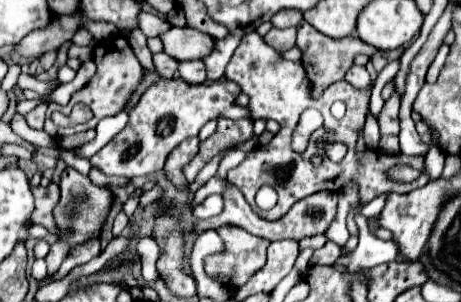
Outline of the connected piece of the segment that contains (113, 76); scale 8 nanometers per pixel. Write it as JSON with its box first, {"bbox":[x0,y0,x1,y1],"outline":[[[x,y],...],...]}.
{"bbox":[45,34,143,138],"outline":[[[115,34],[107,40],[101,40],[97,46],[95,46],[95,64],[97,64],[97,72],[95,76],[81,88],[77,90],[73,96],[71,96],[71,102],[67,106],[59,106],[59,104],[49,104],[47,106],[47,114],[59,110],[59,112],[71,112],[71,108],[81,102],[81,104],[87,104],[91,110],[93,110],[93,118],[87,122],[87,124],[79,124],[75,128],[59,128],[55,126],[49,118],[45,120],[45,132],[53,138],[63,138],[63,136],[69,136],[69,134],[77,134],[77,132],[83,132],[83,130],[89,130],[89,128],[95,128],[97,122],[105,116],[115,116],[117,112],[123,110],[123,106],[127,104],[129,96],[135,92],[137,84],[141,82],[143,78],[143,66],[139,64],[139,60],[135,58],[127,38],[123,38],[121,34]]]}

